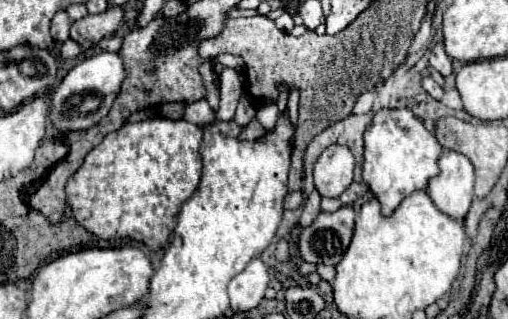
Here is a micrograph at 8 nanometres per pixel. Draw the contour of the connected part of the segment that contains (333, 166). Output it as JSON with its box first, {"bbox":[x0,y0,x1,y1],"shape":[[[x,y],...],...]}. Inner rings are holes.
{"bbox":[315,145,355,197],"shape":[[[347,145],[327,147],[315,163],[315,187],[321,197],[339,197],[353,183],[355,157]]]}

